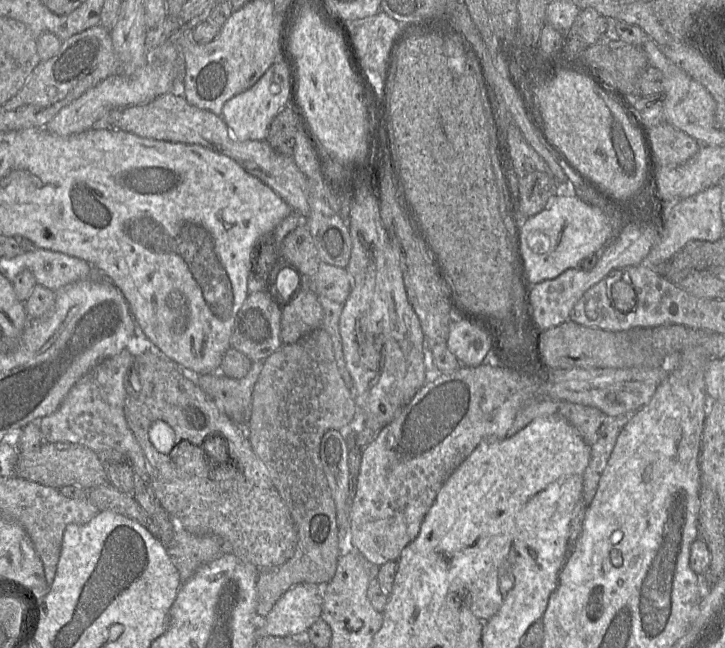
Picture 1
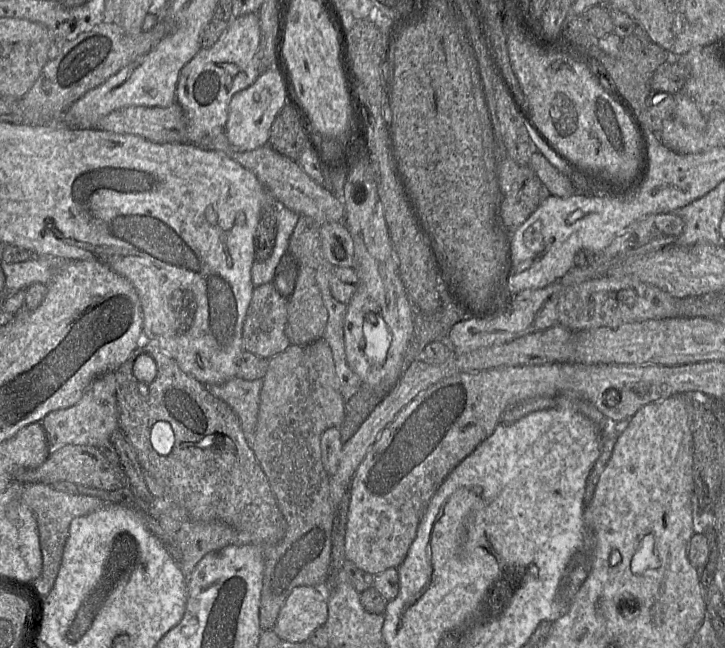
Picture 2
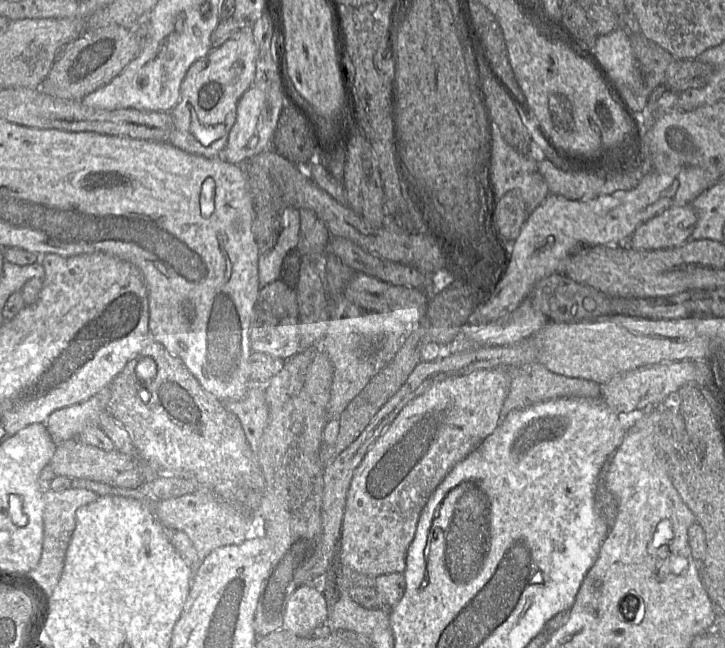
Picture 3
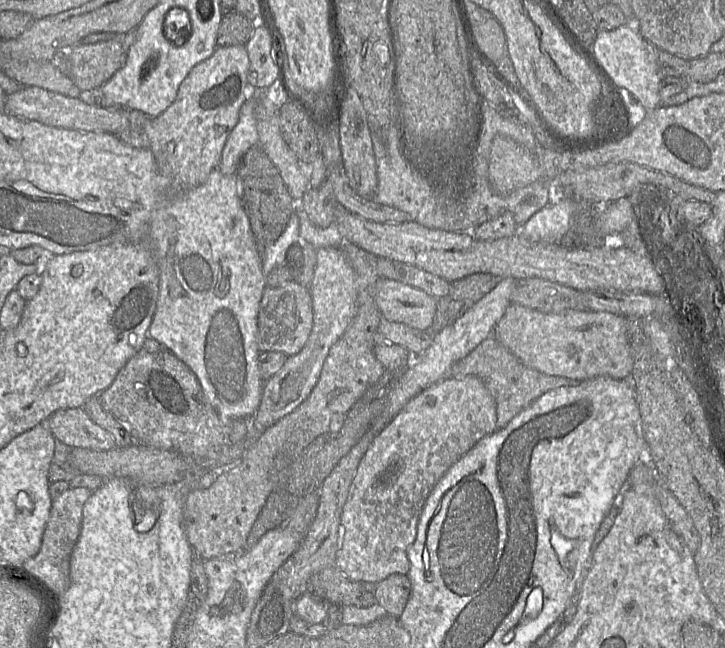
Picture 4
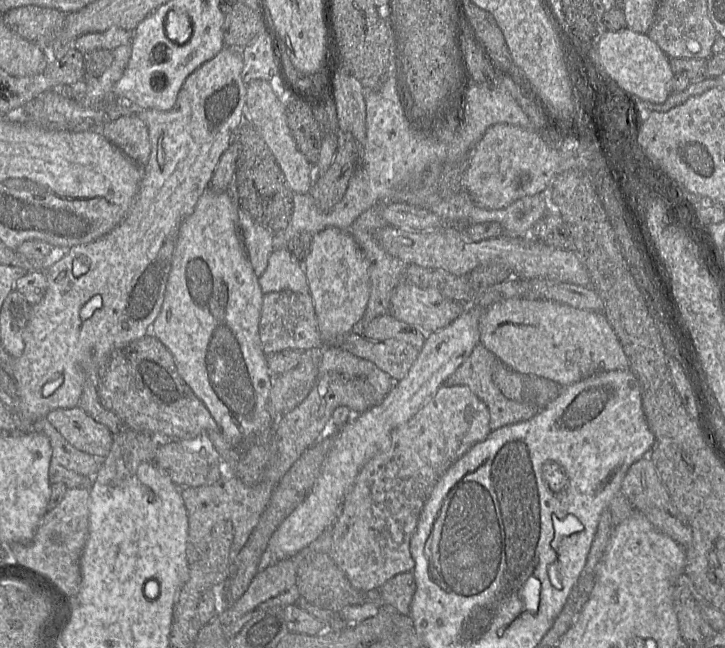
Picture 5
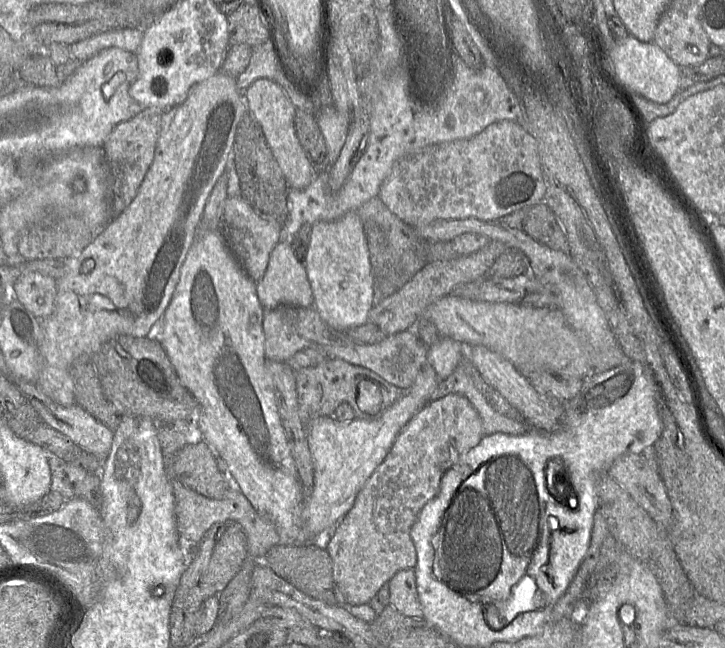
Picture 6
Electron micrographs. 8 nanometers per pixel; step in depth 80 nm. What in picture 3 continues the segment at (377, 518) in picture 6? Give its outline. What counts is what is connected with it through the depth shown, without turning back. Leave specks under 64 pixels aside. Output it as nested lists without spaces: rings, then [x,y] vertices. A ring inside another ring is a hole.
[[[508,368],[454,375],[431,384],[402,408],[370,447],[351,480],[339,542],[339,556],[344,566],[372,577],[404,572],[406,553],[428,498],[448,472],[497,429],[510,384]]]

